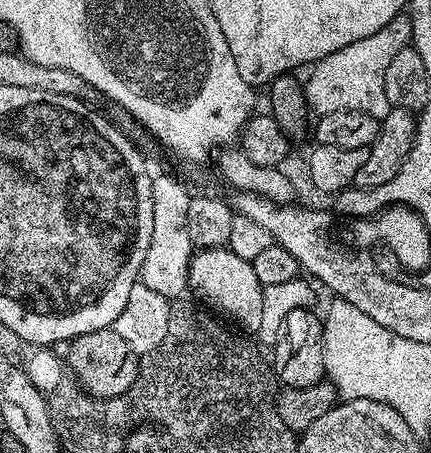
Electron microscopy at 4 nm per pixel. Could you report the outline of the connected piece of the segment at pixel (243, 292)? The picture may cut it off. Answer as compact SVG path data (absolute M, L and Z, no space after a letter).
M230 248L196 249L191 255L187 284L190 293L195 293L194 297L208 311L224 319L232 318L240 326L240 331L258 332L261 328L263 285L257 280L257 272L253 272L251 263L241 260L241 256L234 254Z

